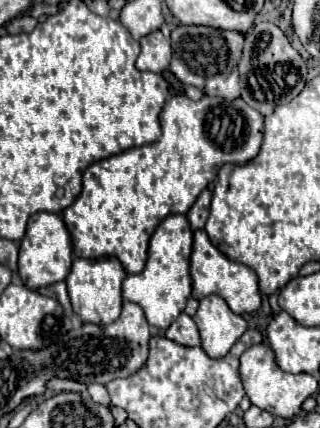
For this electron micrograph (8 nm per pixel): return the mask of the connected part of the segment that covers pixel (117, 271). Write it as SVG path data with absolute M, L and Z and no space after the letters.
M75 258L69 276L65 278L67 290L69 290L69 300L73 306L73 312L83 320L91 324L111 324L119 318L121 314L121 282L127 276L119 260L115 258L99 258L99 260L85 260L85 258Z

